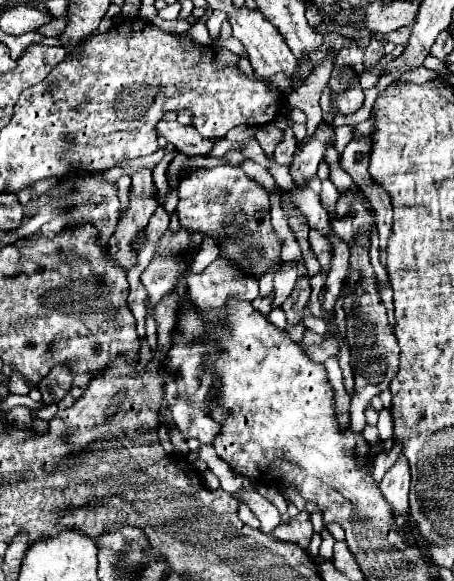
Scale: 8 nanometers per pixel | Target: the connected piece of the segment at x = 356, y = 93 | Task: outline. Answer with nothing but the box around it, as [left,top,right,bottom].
[337,70,365,116]

